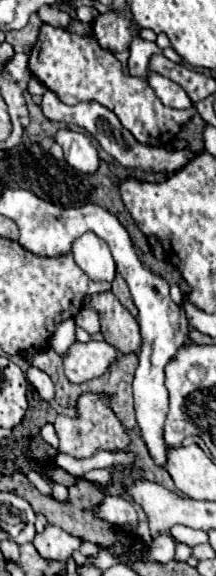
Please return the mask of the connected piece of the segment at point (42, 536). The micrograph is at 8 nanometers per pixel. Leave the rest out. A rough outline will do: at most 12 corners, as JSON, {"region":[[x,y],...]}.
{"region":[[47,524],[33,544],[41,556],[65,560],[83,538]]}

